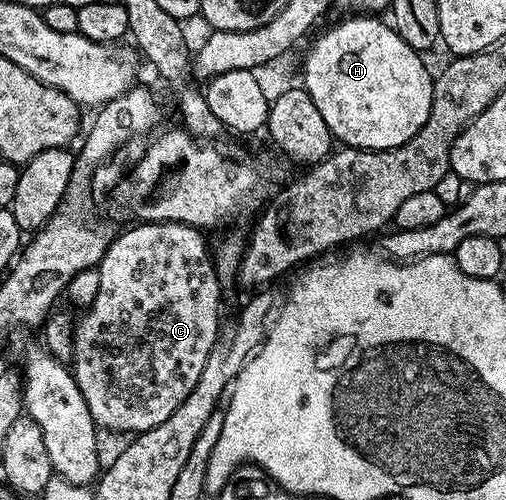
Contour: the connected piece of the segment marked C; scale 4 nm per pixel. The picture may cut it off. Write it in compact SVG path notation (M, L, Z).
M147 223L137 224L139 227L130 227L126 232L115 234L110 242L110 248L104 253L101 263L96 270L100 273L100 290L96 292L96 301L85 308L86 315L77 320L74 329L74 358L72 360L72 374L80 393L84 395L84 401L88 405L88 413L92 415L95 427L106 431L130 431L129 433L141 433L160 425L160 421L168 421L172 413L180 407L180 401L192 393L193 386L200 379L200 372L204 369L204 361L208 361L208 353L214 347L220 334L218 327L218 306L222 303L224 292L218 283L216 269L212 258L211 248L206 247L206 239L201 230L189 227L183 223Z

